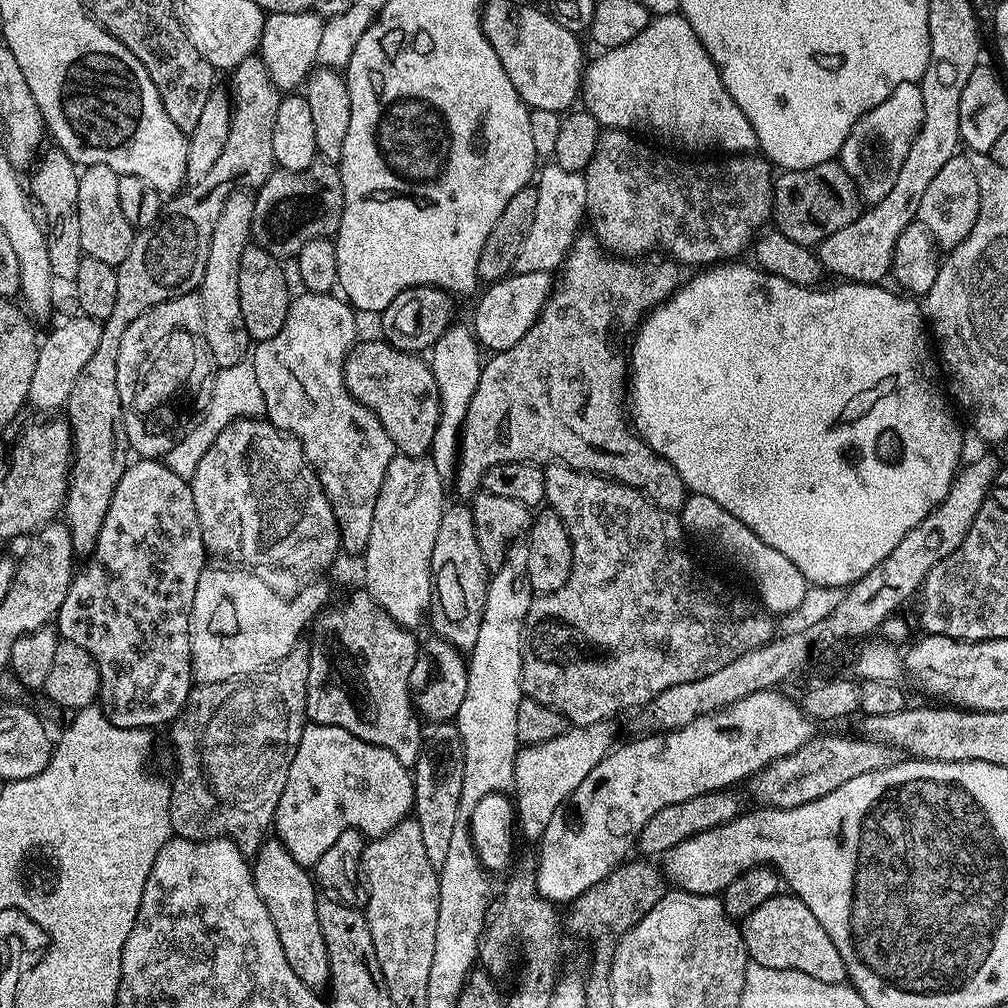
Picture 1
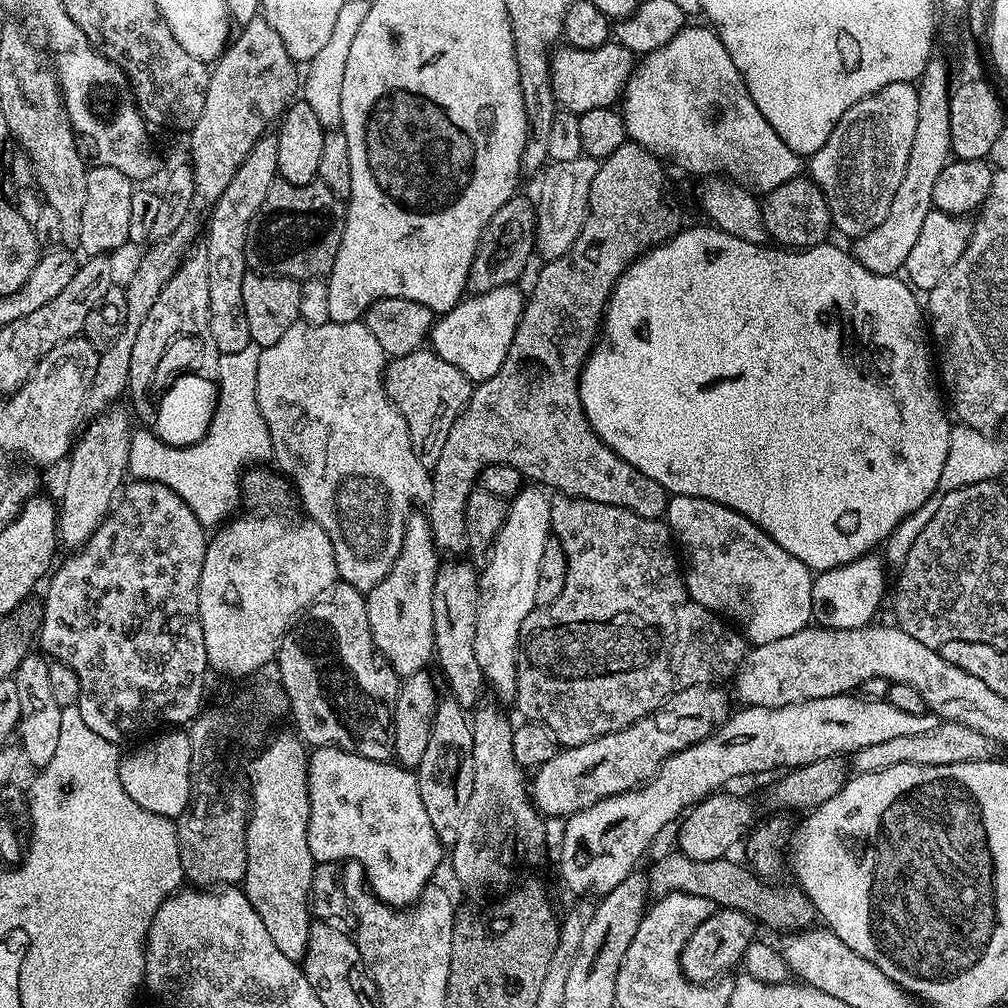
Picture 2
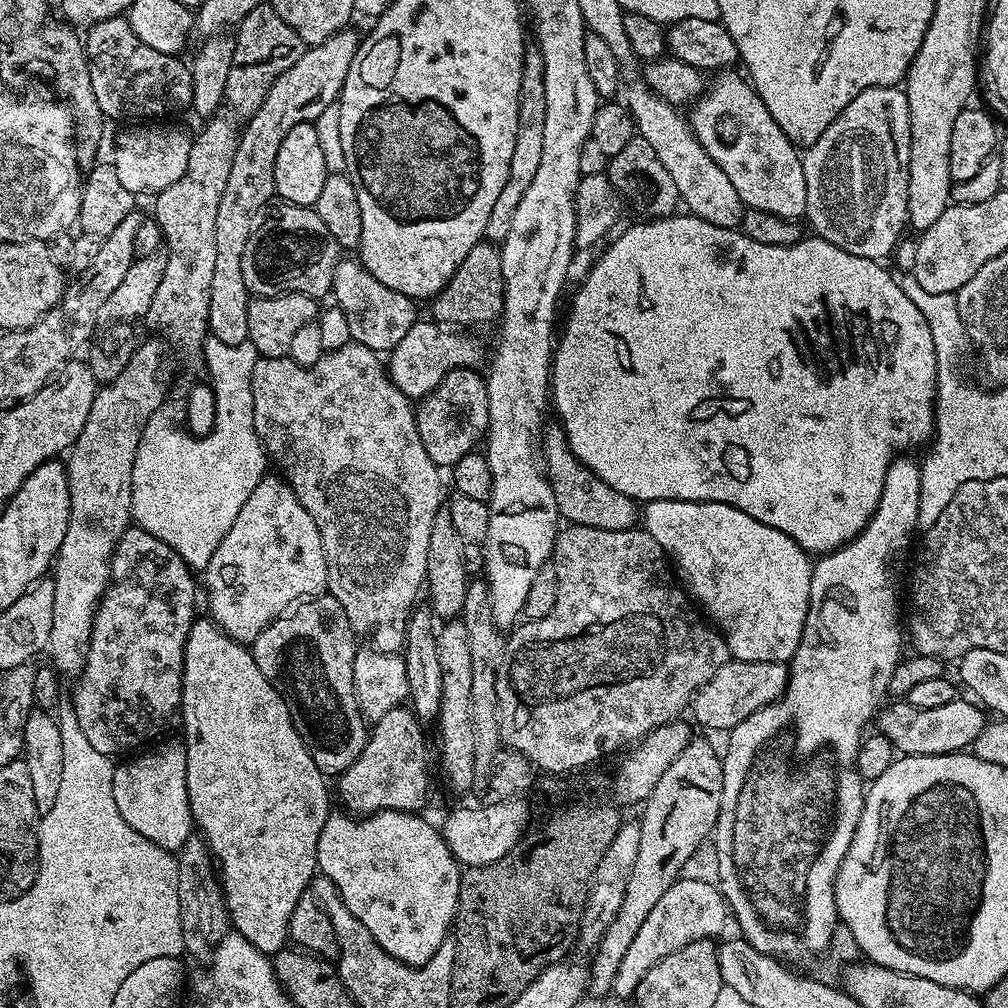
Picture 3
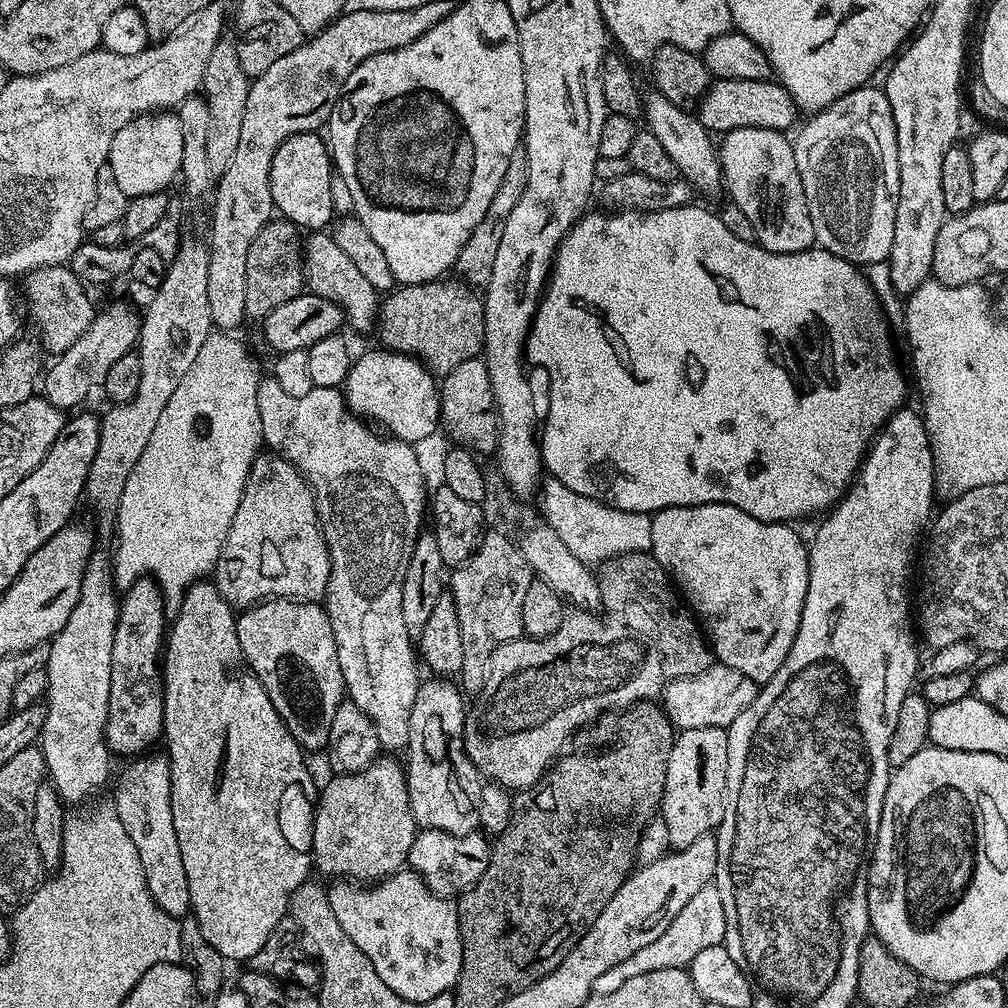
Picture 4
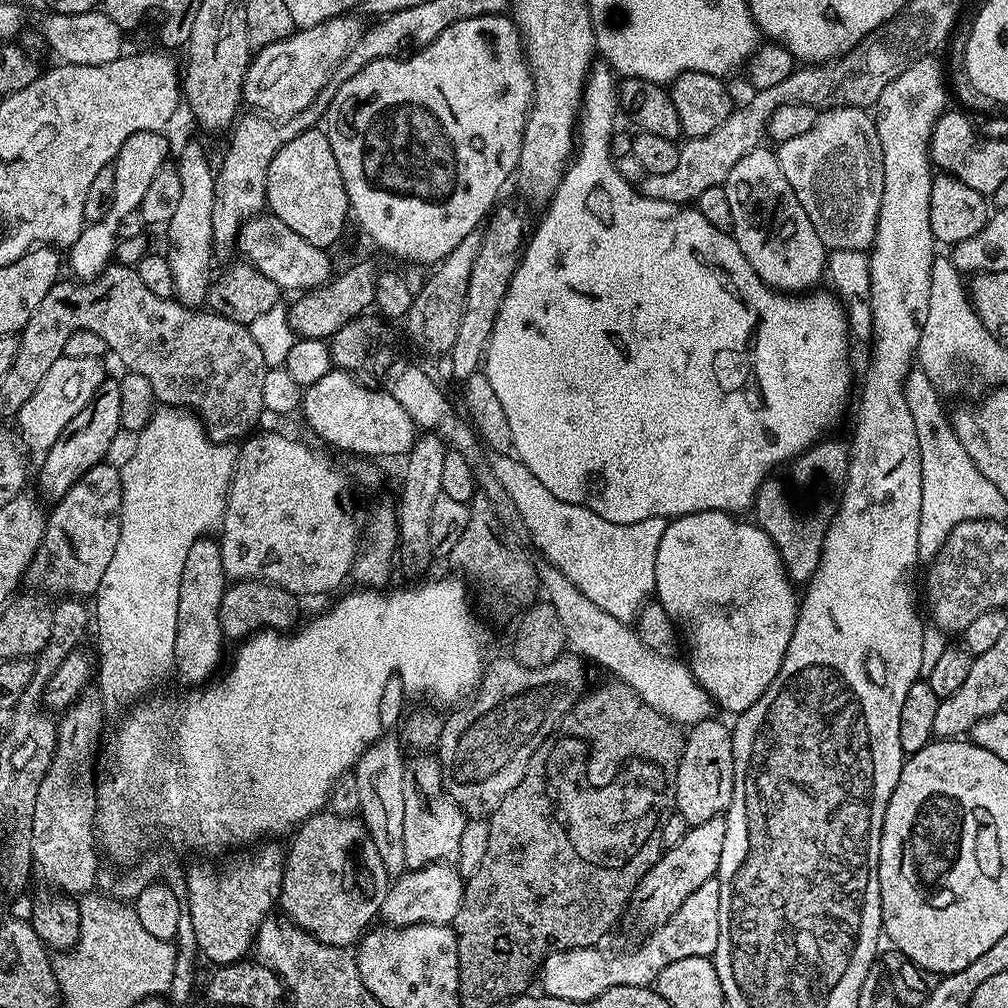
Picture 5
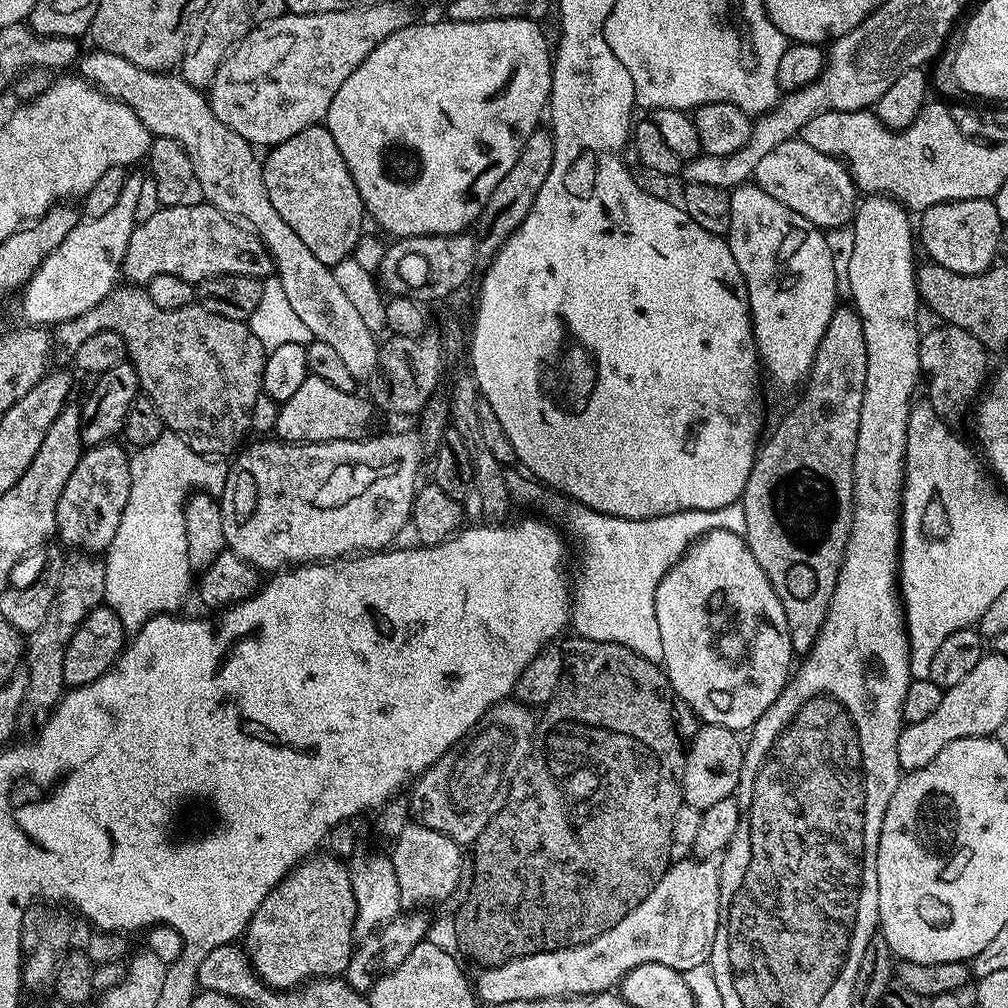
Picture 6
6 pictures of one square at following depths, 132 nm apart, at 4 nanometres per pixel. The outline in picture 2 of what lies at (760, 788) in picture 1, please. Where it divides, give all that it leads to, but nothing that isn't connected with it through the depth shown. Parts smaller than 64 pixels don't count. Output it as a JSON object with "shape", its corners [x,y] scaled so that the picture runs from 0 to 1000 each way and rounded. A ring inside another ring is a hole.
{"shape":[[[930,717],[927,724],[919,728],[903,728],[896,732],[883,732],[880,736],[870,736],[867,740],[855,740],[844,751],[843,758],[853,768],[868,768],[871,764],[883,764],[883,760],[910,758],[911,760],[946,760],[954,756],[974,756],[989,749],[988,735],[978,732],[970,724],[953,718]]]}

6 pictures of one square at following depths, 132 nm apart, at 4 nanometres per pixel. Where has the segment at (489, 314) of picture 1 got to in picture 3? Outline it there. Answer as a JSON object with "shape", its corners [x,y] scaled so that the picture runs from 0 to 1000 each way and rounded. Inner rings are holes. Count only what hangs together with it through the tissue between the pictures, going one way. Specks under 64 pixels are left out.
{"shape":[[[414,316],[413,321],[407,323],[403,335],[391,343],[383,357],[383,368],[391,383],[395,383],[395,387],[399,387],[399,391],[406,395],[423,394],[440,378],[443,369],[449,369],[452,365],[472,365],[482,357],[480,341],[472,331],[464,327],[449,327],[432,316],[424,316]]]}

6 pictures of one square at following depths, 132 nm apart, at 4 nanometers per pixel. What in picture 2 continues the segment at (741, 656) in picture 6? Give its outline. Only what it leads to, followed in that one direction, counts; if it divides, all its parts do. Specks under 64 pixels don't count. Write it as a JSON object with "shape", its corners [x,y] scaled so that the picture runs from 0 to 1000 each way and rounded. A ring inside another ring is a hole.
{"shape":[[[667,492],[663,497],[661,519],[668,537],[677,549],[677,560],[681,564],[678,568],[679,580],[683,583],[683,594],[711,609],[722,606],[739,607],[736,627],[743,640],[784,633],[784,629],[792,629],[792,625],[807,618],[807,568],[792,554],[788,554],[788,550],[776,546],[776,542],[764,535],[751,520],[712,498],[704,498],[691,492]]]}

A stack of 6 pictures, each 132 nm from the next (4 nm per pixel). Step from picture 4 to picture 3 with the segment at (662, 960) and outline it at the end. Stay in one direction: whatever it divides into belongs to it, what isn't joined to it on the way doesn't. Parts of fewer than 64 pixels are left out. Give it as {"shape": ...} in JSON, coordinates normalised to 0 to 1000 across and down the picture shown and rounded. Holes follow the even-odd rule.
{"shape":[[[676,871],[653,891],[653,899],[641,907],[641,915],[629,927],[629,935],[621,942],[621,950],[617,950],[617,958],[613,958],[613,966],[609,970],[606,987],[628,989],[633,974],[641,970],[641,966],[661,946],[669,946],[669,942],[677,942],[689,933],[704,933],[713,930],[718,916],[723,916],[724,902],[718,896],[718,888],[714,886],[709,876],[701,877],[698,873],[682,873]]]}

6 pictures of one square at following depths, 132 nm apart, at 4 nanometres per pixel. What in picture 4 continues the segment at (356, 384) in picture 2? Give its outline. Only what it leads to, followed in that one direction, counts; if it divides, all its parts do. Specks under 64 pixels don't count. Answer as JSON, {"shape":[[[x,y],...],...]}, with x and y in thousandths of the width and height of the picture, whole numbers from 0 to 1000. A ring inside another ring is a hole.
{"shape":[[[272,375],[259,376],[256,383],[256,411],[260,415],[260,431],[262,440],[273,451],[283,456],[298,467],[313,493],[313,509],[317,515],[317,524],[321,528],[321,537],[327,550],[327,573],[323,588],[323,606],[327,613],[327,621],[331,625],[331,637],[335,641],[335,661],[339,665],[341,685],[344,693],[353,697],[357,704],[369,714],[370,724],[374,728],[378,743],[404,743],[405,725],[407,724],[407,704],[411,700],[411,692],[419,678],[419,671],[413,668],[415,663],[415,647],[411,642],[410,632],[406,631],[403,620],[399,617],[399,577],[403,573],[403,562],[407,562],[407,550],[411,550],[411,538],[416,534],[423,520],[423,488],[421,492],[421,464],[413,453],[414,445],[401,437],[386,435],[378,431],[368,420],[362,419],[345,404],[340,388],[337,385],[311,385],[308,391],[300,391],[300,395],[286,393],[280,383]]]}

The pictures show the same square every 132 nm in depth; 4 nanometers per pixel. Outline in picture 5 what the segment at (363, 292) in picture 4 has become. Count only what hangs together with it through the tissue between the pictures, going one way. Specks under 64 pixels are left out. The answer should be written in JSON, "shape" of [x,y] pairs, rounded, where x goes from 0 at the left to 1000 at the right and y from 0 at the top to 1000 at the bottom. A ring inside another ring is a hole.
{"shape":[[[259,212],[249,214],[241,224],[238,225],[238,237],[236,239],[236,250],[241,257],[250,262],[268,280],[272,280],[283,291],[301,292],[307,288],[313,288],[324,283],[330,277],[329,258],[322,247],[312,244],[300,236],[300,232],[292,232],[284,220],[280,220],[275,214]]]}

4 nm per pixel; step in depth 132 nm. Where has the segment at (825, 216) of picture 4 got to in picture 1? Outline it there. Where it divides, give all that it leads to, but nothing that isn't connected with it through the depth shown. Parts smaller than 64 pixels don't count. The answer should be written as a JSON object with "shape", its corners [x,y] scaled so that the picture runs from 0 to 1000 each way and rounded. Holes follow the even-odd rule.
{"shape":[[[912,82],[891,85],[879,97],[879,101],[871,101],[867,109],[863,109],[843,129],[839,141],[835,145],[831,162],[843,173],[849,182],[849,189],[858,203],[869,202],[887,186],[891,178],[891,169],[895,169],[895,161],[903,150],[903,145],[915,125],[915,89]]]}

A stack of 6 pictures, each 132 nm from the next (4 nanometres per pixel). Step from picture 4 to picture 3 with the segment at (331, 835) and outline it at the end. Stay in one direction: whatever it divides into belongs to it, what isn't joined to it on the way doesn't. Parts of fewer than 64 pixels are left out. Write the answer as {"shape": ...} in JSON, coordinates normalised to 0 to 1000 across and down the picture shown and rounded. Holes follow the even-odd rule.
{"shape":[[[396,700],[384,705],[368,719],[359,748],[355,748],[353,755],[335,771],[337,794],[346,807],[358,811],[367,810],[370,806],[418,805],[417,801],[425,794],[425,738],[421,735],[421,722],[422,719],[405,700]]]}

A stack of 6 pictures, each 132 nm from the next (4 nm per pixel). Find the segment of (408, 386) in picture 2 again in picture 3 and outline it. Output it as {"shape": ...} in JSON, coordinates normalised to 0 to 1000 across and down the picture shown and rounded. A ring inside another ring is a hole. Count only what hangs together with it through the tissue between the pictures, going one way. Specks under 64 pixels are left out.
{"shape":[[[452,365],[440,372],[440,378],[425,393],[412,402],[415,435],[438,466],[447,465],[472,440],[481,436],[484,428],[484,382],[479,372],[475,373],[472,365]]]}

